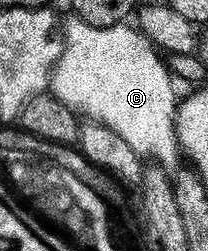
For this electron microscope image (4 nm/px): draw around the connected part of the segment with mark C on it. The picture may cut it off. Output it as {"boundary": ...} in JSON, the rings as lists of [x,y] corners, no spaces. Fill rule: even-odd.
{"boundary":[[[70,18],[67,24],[65,21],[60,32],[62,52],[51,71],[48,88],[57,103],[59,100],[78,112],[87,112],[87,117],[120,134],[138,156],[150,156],[170,170],[180,162],[174,131],[175,81],[167,61],[161,60],[159,49],[137,27],[128,25],[123,22],[111,28],[97,28],[77,18]]]}

